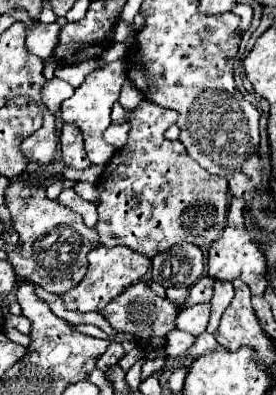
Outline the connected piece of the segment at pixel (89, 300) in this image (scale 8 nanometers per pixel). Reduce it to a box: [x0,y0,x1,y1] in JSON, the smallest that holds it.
[62,245,150,312]

